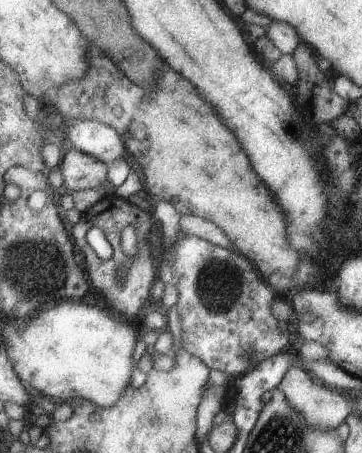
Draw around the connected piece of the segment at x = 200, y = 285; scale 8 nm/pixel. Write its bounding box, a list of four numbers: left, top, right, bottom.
[160,235,290,377]

